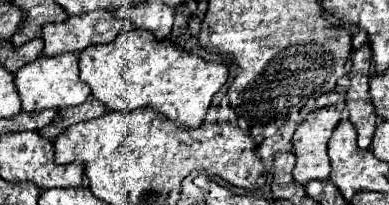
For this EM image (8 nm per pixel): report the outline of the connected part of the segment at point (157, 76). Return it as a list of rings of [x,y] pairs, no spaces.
[[[127,26],[117,40],[111,44],[101,46],[87,46],[79,54],[79,78],[91,88],[91,94],[95,100],[99,100],[105,110],[137,110],[137,108],[151,108],[163,116],[167,116],[171,122],[179,124],[179,128],[195,130],[203,124],[205,114],[209,110],[211,98],[219,88],[227,82],[227,68],[217,62],[205,62],[203,58],[183,52],[175,48],[171,42],[159,42],[151,36],[151,32],[145,32],[141,28]]]

